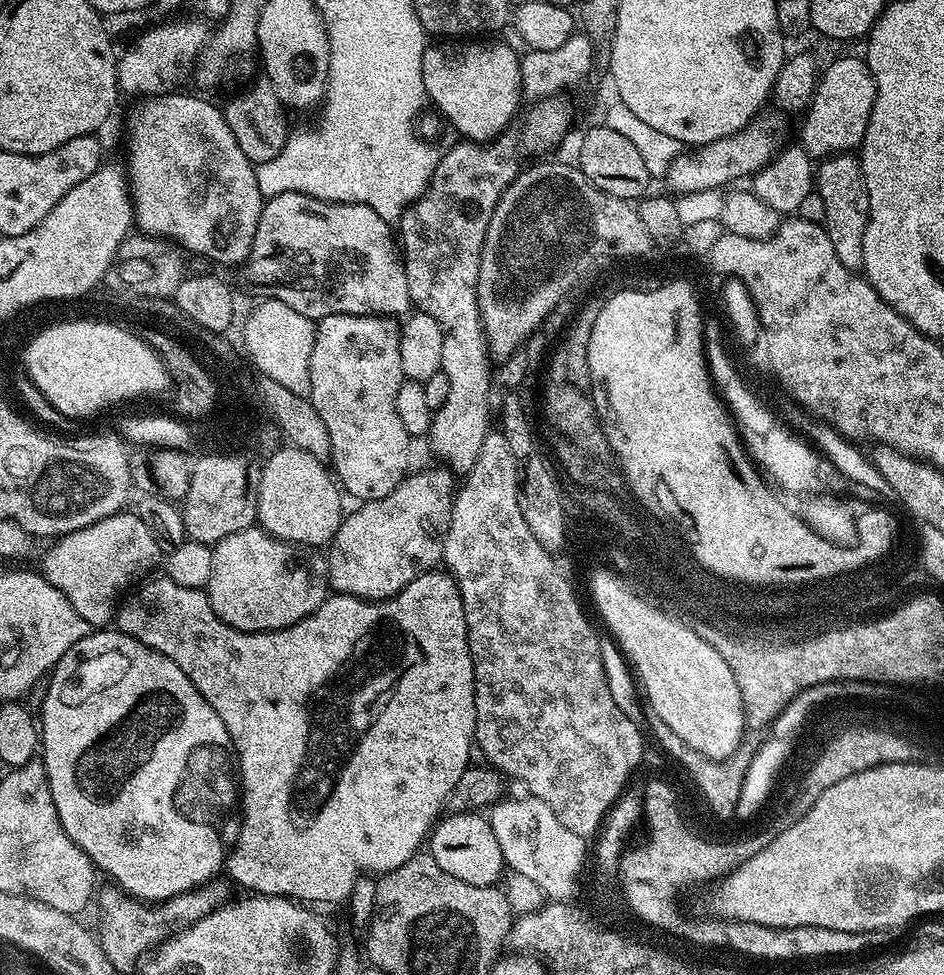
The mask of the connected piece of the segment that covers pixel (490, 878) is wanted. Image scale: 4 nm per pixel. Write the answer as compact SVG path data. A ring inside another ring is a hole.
M453 812L445 815L430 833L430 851L434 862L438 862L446 874L454 874L454 878L462 878L462 882L470 882L470 886L491 888L497 883L500 871L506 868L489 817L480 812Z

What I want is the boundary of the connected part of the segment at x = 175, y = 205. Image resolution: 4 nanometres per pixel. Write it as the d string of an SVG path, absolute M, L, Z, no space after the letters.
M172 90L167 94L149 96L141 99L136 109L132 112L132 117L128 120L128 160L126 159L126 171L128 174L128 186L132 194L132 206L134 209L134 224L141 233L151 237L163 237L167 241L179 245L185 253L193 252L196 256L205 256L208 260L213 260L216 264L236 264L243 265L247 260L254 234L258 230L258 218L264 209L265 197L258 190L258 178L254 165L242 154L238 147L238 141L234 134L230 134L230 126L226 126L226 118L219 107L215 108L208 100L203 100L200 96L187 96L181 90Z

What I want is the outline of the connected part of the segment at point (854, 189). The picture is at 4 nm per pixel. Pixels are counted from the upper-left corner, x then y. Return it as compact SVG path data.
M839 152L836 156L823 157L816 168L814 191L822 198L826 210L823 225L834 245L834 254L838 254L838 262L853 270L863 269L862 242L868 225L868 191L864 185L859 155Z

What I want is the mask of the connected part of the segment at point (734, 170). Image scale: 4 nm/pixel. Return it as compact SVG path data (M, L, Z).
M757 118L740 132L730 134L726 138L718 138L709 144L689 147L676 155L668 167L666 180L676 194L692 191L724 190L735 180L751 178L761 172L773 156L776 155L780 144L780 124L776 120Z

